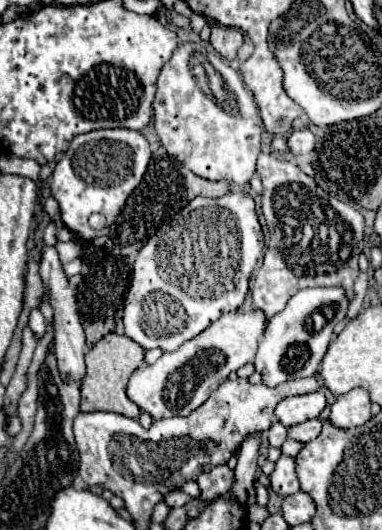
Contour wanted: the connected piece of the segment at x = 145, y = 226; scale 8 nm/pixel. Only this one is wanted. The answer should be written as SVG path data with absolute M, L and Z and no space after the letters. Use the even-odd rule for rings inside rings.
M151 120L142 133L152 145L152 161L148 165L148 171L142 179L142 183L134 189L134 193L128 197L124 209L116 217L116 221L110 225L110 239L120 249L124 257L136 257L136 253L142 249L142 245L170 219L174 217L182 207L186 207L194 197L222 197L230 191L228 181L206 181L194 173L190 173L184 165L178 165L164 149L158 145L158 137L154 133L154 122Z

